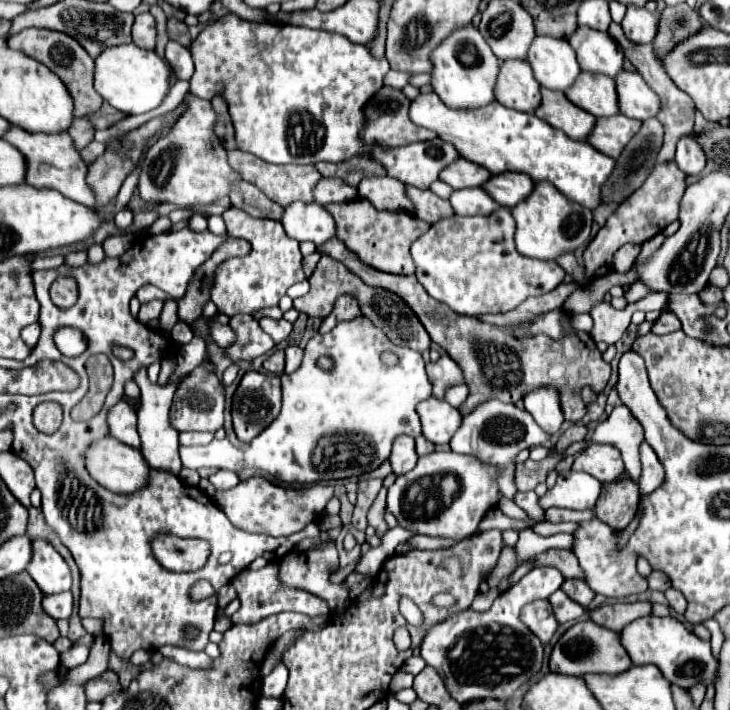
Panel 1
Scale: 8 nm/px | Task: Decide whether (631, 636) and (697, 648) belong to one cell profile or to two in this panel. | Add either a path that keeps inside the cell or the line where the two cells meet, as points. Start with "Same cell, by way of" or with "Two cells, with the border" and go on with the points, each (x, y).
Same cell, by way of (664, 640)

